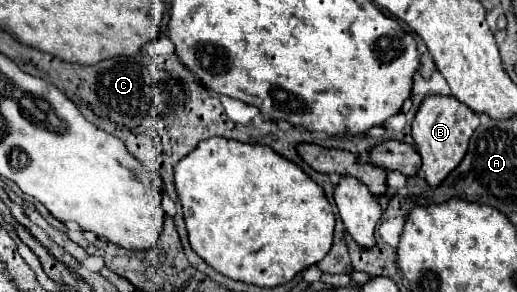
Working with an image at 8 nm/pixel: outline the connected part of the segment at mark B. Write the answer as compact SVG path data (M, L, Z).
M452 95L424 97L412 121L412 139L416 151L422 157L422 171L426 175L426 181L432 187L440 185L440 181L464 159L468 141L476 131L476 127L478 127L478 113L474 113L470 107L464 107L456 97Z

